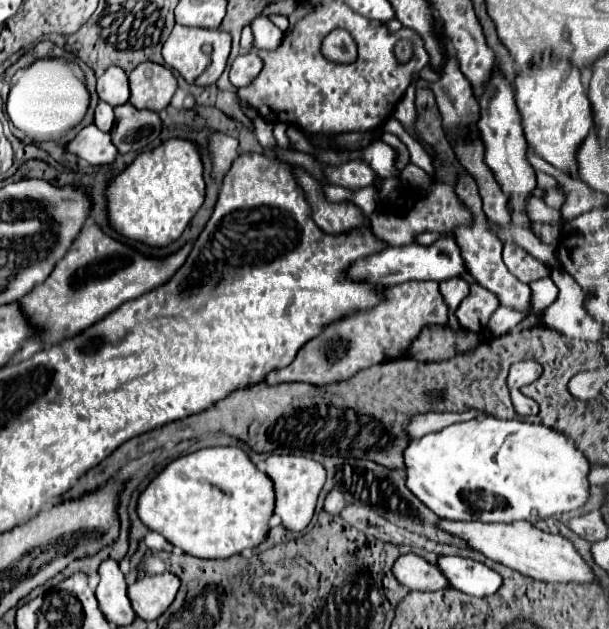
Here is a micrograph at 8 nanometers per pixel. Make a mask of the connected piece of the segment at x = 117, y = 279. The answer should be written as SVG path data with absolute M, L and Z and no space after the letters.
M89 221L79 233L79 239L71 245L71 251L67 251L67 255L55 265L55 271L43 281L41 287L35 287L19 303L23 303L23 311L27 311L35 323L43 323L43 327L47 327L43 337L55 345L59 343L61 331L81 331L83 327L103 319L121 303L137 299L147 289L151 291L163 285L185 263L191 247L193 243L189 241L179 251L163 259L155 259L109 237L97 223Z

